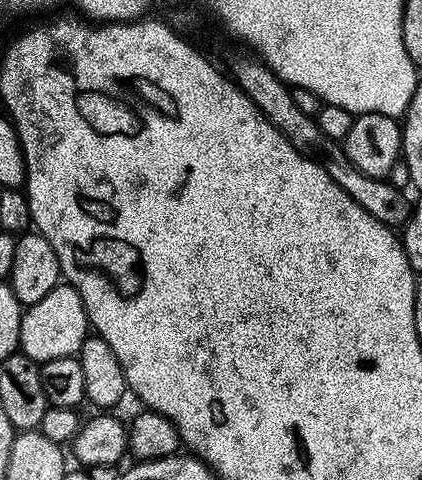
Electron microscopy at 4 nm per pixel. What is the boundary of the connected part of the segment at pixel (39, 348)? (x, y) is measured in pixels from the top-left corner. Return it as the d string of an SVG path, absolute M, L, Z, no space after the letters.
M62 282L55 286L55 290L51 290L51 294L47 294L47 298L42 298L40 302L35 302L35 306L22 311L19 350L40 366L51 362L51 358L77 356L90 332L91 325L85 313L83 298L79 298L79 294L70 284Z

